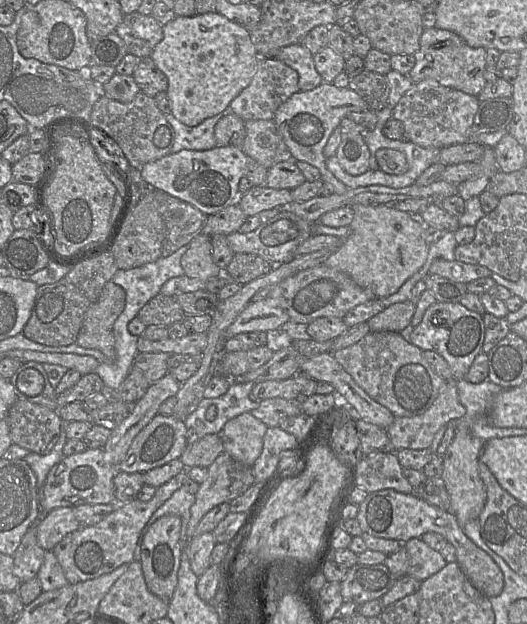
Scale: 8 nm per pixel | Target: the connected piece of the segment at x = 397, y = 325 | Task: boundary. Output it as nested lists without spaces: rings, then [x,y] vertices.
[[[411,300],[392,304],[367,323],[371,332],[401,332],[411,324],[415,306]]]

